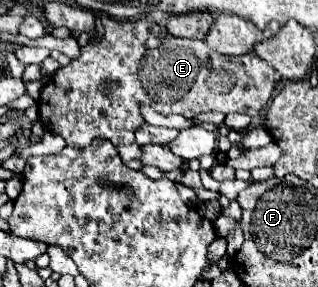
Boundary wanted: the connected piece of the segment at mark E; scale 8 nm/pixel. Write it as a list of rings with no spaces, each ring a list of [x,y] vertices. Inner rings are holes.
[[[111,16],[101,18],[105,36],[99,44],[87,44],[81,48],[81,56],[67,66],[59,68],[55,76],[45,84],[39,96],[39,116],[41,124],[53,132],[63,136],[63,140],[71,146],[85,148],[93,138],[107,138],[115,144],[121,158],[125,162],[141,158],[141,146],[135,142],[135,130],[145,124],[139,104],[153,106],[159,114],[181,114],[185,118],[197,118],[201,112],[235,112],[249,114],[251,118],[261,116],[265,110],[273,88],[277,84],[275,70],[265,64],[255,54],[245,54],[241,58],[227,58],[211,50],[201,40],[173,38],[167,30],[163,30],[157,22],[147,18],[141,20],[113,20]],[[103,80],[115,80],[119,86],[111,94],[101,92]]]

